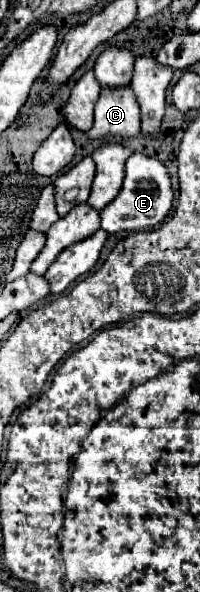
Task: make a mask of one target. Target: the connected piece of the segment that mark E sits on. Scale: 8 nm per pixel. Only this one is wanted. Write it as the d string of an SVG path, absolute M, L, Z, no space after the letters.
M135 152L125 162L125 182L121 186L121 194L105 210L101 210L101 228L109 234L117 234L123 230L147 230L157 226L171 210L173 204L173 190L167 168L147 154Z

